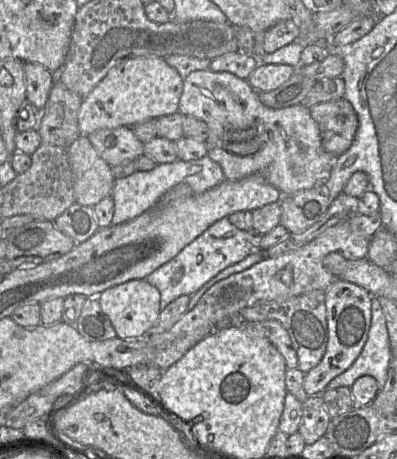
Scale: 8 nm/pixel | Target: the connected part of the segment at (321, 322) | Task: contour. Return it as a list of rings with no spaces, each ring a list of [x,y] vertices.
[[[311,290],[284,299],[257,302],[252,306],[243,308],[239,312],[238,318],[241,319],[241,321],[249,322],[260,322],[265,320],[276,320],[280,322],[288,332],[293,347],[296,350],[298,359],[297,369],[305,374],[319,364],[326,351],[328,327],[325,291],[323,290]]]

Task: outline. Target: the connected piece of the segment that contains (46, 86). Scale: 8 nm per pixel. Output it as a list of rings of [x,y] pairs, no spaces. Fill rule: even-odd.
[[[24,62],[27,101],[42,112],[56,80],[55,74],[41,64]]]

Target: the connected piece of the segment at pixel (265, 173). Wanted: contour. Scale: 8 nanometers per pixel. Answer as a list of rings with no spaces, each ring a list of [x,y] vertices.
[[[209,69],[191,72],[183,79],[178,112],[201,119],[207,124],[207,155],[221,166],[227,181],[238,181],[258,174],[276,187],[282,195],[290,195],[320,183],[325,184],[336,158],[324,150],[320,129],[309,108],[301,104],[281,109],[269,108],[260,101],[258,92],[247,80],[229,72],[213,72]]]

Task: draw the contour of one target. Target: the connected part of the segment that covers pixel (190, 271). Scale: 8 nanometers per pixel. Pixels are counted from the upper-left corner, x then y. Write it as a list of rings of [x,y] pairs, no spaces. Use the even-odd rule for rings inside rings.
[[[223,217],[145,279],[159,290],[162,310],[182,295],[191,296],[220,271],[243,260],[252,250],[246,240],[246,231],[234,226],[228,217]]]

